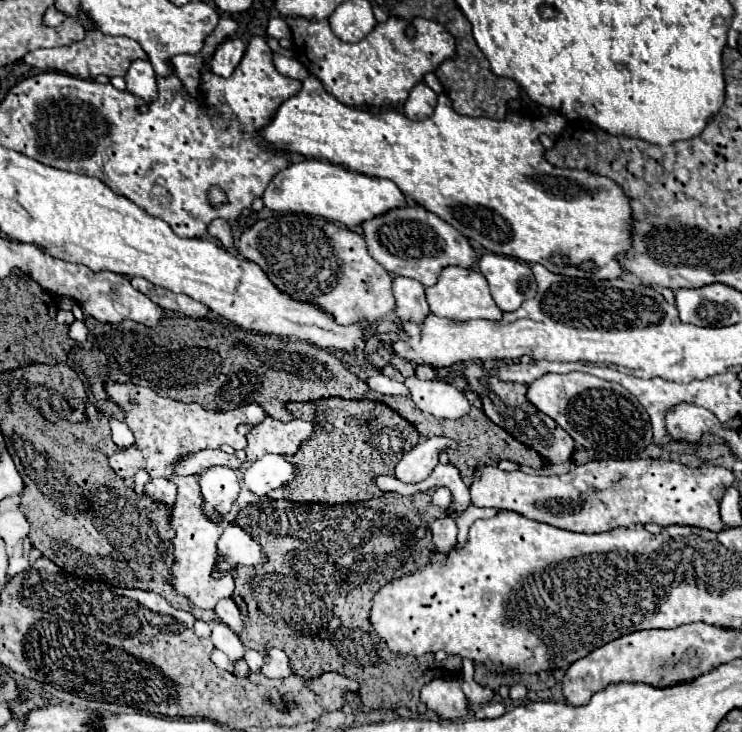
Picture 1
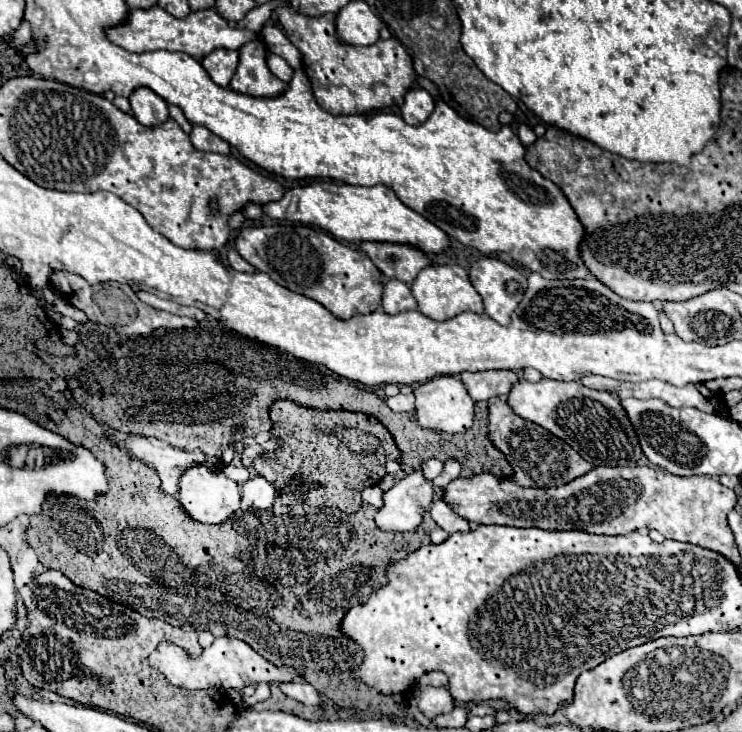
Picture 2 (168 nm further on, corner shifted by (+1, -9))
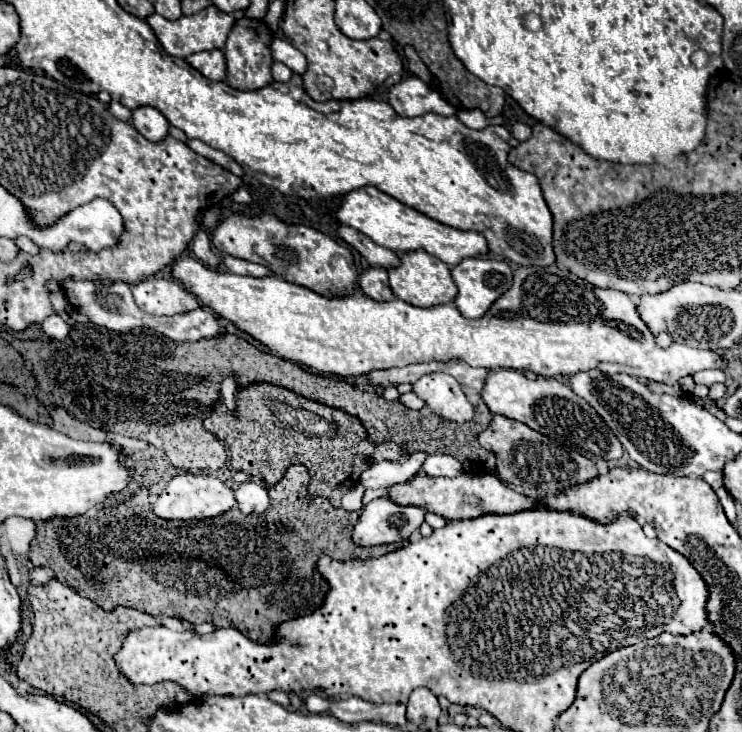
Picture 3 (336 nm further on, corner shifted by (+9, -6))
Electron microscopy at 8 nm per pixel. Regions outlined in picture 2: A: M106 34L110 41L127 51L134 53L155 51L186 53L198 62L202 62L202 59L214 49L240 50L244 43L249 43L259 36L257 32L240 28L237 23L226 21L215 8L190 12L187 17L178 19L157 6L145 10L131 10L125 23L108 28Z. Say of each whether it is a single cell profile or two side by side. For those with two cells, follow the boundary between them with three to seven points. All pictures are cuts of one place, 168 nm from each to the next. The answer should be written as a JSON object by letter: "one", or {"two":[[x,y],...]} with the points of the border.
{"A":"one"}

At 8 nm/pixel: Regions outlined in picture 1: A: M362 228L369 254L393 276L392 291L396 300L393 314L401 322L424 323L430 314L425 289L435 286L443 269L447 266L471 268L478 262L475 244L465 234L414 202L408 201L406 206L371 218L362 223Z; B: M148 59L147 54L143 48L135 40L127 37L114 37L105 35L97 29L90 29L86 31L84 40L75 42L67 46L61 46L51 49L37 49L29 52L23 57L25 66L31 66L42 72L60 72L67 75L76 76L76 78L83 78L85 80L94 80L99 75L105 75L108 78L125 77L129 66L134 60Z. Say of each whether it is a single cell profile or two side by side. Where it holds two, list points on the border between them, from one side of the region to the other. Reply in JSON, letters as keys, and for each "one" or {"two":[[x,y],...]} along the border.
{"A":{"two":[[393,277],[396,275],[412,277],[425,287]]},"B":"one"}

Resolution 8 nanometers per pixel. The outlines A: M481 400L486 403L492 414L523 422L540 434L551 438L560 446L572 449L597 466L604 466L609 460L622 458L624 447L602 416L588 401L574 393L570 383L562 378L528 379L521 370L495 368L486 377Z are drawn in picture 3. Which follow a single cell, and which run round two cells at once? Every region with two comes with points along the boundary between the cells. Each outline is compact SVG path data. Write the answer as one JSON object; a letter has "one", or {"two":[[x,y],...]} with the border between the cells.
{"A":"one"}

